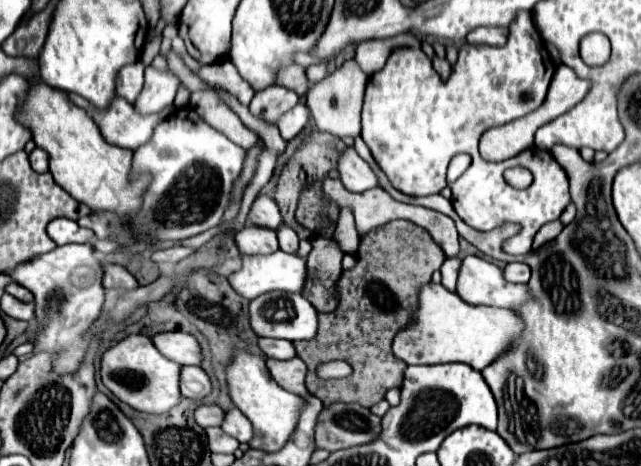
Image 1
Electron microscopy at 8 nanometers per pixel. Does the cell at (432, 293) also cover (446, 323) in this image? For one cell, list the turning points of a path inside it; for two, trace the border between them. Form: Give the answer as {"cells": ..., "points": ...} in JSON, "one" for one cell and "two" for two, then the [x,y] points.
{"cells":"one","points":[[442,308]]}

